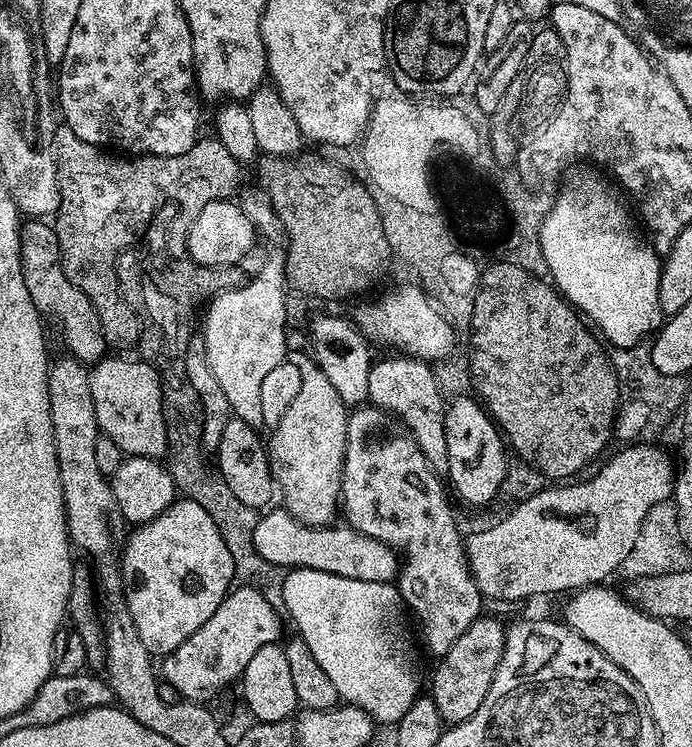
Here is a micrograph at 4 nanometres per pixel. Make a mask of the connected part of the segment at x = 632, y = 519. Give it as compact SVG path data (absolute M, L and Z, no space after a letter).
M632 442L624 446L617 456L612 456L604 465L601 466L600 472L593 474L589 480L584 480L581 484L572 484L576 482L564 482L559 486L545 486L538 494L534 494L530 498L519 501L515 505L516 508L509 516L501 518L497 524L492 524L489 528L484 528L481 532L476 532L466 540L466 551L468 554L468 564L472 568L472 580L478 586L481 597L492 600L519 600L524 602L529 596L549 595L554 592L571 593L573 590L582 588L590 588L600 586L605 583L604 580L611 572L619 573L621 571L624 559L630 550L634 548L634 542L638 539L638 532L642 530L643 519L649 513L650 508L656 503L661 503L663 499L669 498L674 492L674 464L672 468L672 460L660 448L655 448L652 444L642 444L643 442Z

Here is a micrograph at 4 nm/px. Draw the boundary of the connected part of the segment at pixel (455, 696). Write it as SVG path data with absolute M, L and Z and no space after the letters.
M488 614L481 615L479 620L474 621L470 630L450 646L445 656L439 657L436 673L432 676L432 690L430 697L438 714L445 725L451 726L466 722L482 706L490 686L494 682L494 674L502 662L504 653L504 634L506 628L499 624L494 617Z

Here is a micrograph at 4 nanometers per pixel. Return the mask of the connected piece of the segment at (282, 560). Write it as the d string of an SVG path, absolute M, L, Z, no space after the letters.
M276 507L265 511L254 526L254 550L265 565L272 567L273 564L279 570L322 570L342 578L358 578L362 582L392 582L399 577L401 557L382 542L347 526L336 528L305 524L283 507Z

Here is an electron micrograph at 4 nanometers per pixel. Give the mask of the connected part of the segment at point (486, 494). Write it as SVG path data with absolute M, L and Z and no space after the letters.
M460 396L457 398L456 401L449 403L447 405L446 411L445 411L445 434L446 434L446 449L447 453L449 454L449 466L448 471L446 473L447 479L450 481L452 479L452 484L454 487L456 487L456 492L458 495L461 496L462 499L465 500L468 504L488 504L491 502L492 499L495 498L496 495L501 495L502 492L502 485L504 482L504 476L506 473L508 473L508 466L510 463L509 457L504 457L504 448L506 452L506 444L505 441L502 439L502 433L499 428L496 427L493 419L491 416L488 415L487 411L475 399L474 401L471 400L468 396Z

